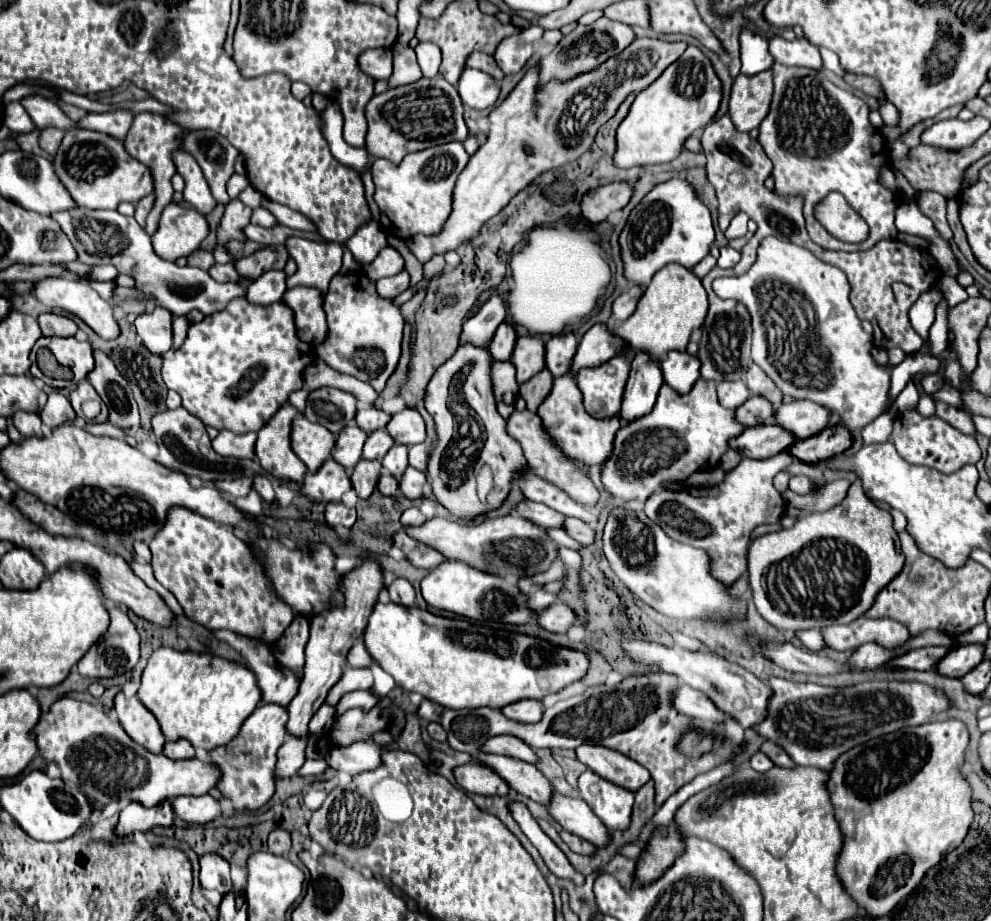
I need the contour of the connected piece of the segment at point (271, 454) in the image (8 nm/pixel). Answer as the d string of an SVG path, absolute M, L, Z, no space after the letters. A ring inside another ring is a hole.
M285 402L277 414L259 430L257 438L257 460L275 478L301 482L307 466L291 452L291 420L301 412Z

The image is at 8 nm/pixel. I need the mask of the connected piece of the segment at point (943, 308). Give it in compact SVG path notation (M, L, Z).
M941 300L936 308L936 316L933 325L929 330L931 342L930 355L938 357L939 354L948 346L949 332L947 328L948 303Z

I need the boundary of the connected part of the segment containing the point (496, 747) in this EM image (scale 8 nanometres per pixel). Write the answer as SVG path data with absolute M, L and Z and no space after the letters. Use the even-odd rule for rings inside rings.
M493 736L491 740L487 740L487 744L483 744L481 752L485 754L503 754L503 756L511 756L511 758L519 758L525 760L529 764L537 762L537 756L533 752L531 746L527 746L523 740L515 738L515 736Z

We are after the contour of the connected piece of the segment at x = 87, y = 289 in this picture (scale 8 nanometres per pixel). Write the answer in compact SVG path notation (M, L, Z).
M49 276L49 278L41 278L39 282L33 282L31 286L33 296L49 306L49 308L59 308L65 312L71 312L75 316L79 316L83 322L87 322L101 338L105 340L113 340L119 336L119 326L113 318L113 308L109 306L109 302L105 302L87 282L83 280L71 280L69 276Z

